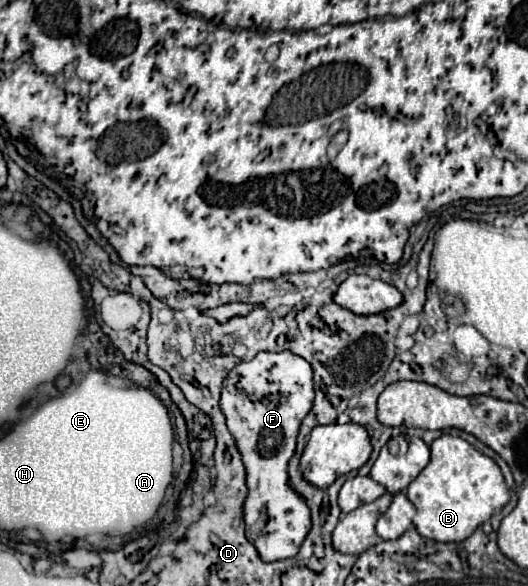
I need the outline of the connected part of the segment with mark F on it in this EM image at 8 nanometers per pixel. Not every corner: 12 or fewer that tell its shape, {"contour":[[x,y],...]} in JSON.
{"contour":[[259,352],[223,382],[243,456],[245,534],[299,552],[311,512],[287,464],[313,408],[311,364]]}

